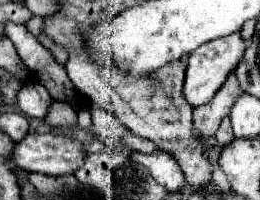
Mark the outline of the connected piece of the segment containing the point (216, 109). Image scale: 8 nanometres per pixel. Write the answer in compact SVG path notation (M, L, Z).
M230 74L226 78L226 82L222 84L222 88L216 92L216 96L208 104L194 108L194 126L196 126L196 130L200 130L204 134L204 138L214 136L220 122L222 122L222 118L226 118L230 114L232 104L242 94L244 94L244 90L240 88L236 76Z

